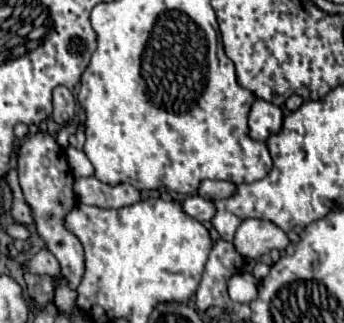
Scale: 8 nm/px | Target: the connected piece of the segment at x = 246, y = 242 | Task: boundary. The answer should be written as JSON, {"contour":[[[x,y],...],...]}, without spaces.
{"contour":[[[243,220],[237,228],[233,244],[245,258],[259,258],[273,248],[285,250],[289,246],[289,238],[269,220]]]}

